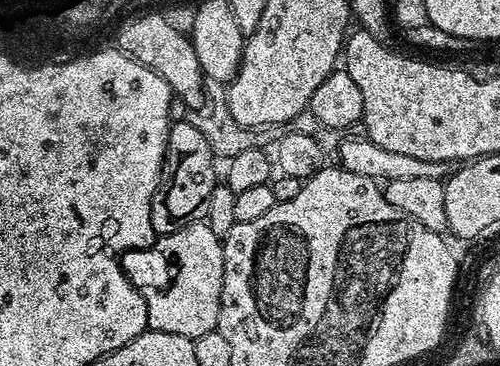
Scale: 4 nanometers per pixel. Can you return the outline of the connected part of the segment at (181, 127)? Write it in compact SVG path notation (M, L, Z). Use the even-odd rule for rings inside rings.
M191 121L171 122L170 136L166 142L166 159L162 163L162 179L152 197L150 216L155 236L176 233L184 225L205 220L208 201L216 186L214 164L216 158L206 140L207 132L201 131Z

